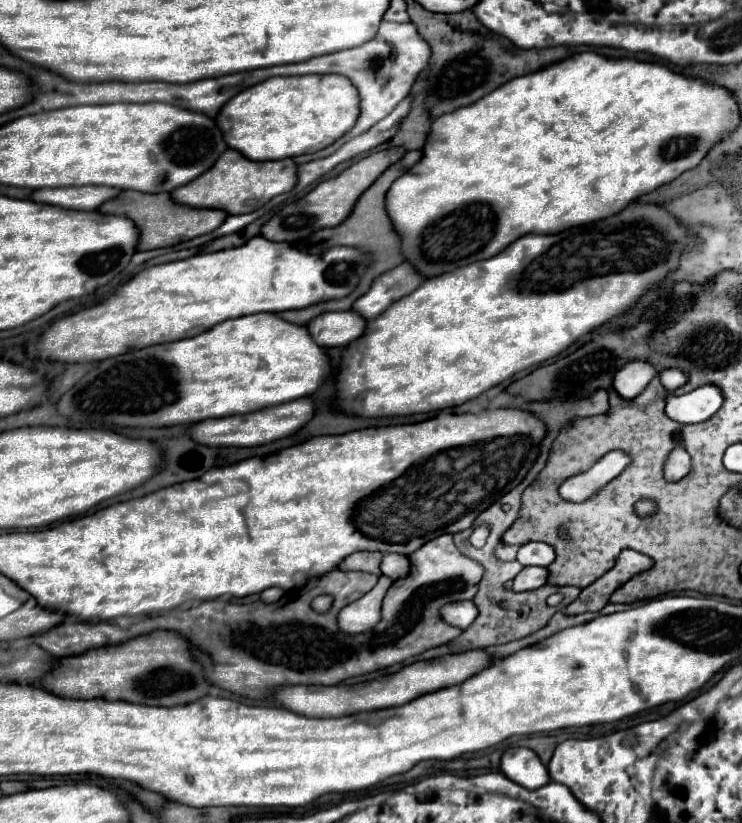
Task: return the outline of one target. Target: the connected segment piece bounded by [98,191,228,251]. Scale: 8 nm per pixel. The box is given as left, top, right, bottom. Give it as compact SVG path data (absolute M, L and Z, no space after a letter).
M120 191L114 199L108 199L98 207L98 213L104 215L120 215L134 221L138 229L138 251L150 251L158 247L172 247L176 243L206 235L222 225L222 221L228 217L224 211L214 209L192 209L182 207L178 203L172 203L168 193L156 193L156 197L148 197L146 193L132 193L132 191Z

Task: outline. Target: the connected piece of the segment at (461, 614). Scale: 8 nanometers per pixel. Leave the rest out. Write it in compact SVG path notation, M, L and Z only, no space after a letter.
M458 601L458 603L448 603L442 607L442 617L454 627L466 629L472 625L472 621L478 617L478 607L474 601Z

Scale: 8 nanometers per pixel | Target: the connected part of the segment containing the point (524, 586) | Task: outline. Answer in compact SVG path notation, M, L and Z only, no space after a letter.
M524 567L516 577L512 591L532 591L546 585L548 571L544 567Z

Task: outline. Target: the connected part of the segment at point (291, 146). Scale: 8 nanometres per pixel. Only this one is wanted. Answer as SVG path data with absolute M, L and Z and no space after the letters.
M298 75L298 77L270 77L266 81L260 81L244 91L240 91L238 95L234 95L214 117L218 129L222 129L224 133L224 141L228 143L230 149L240 151L244 157L248 157L250 161L274 161L274 159L286 159L286 157L296 157L296 155L304 155L304 153L314 153L320 151L328 145L332 145L336 139L340 139L354 123L356 123L356 89L352 89L352 85L348 85L348 81L344 81L344 77L336 77L336 75Z

